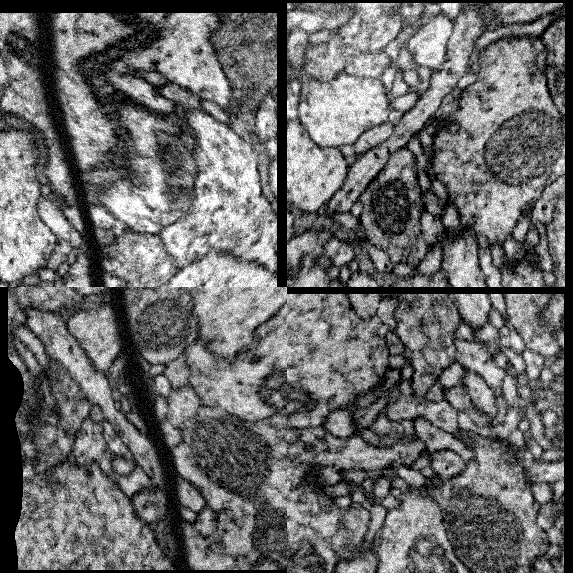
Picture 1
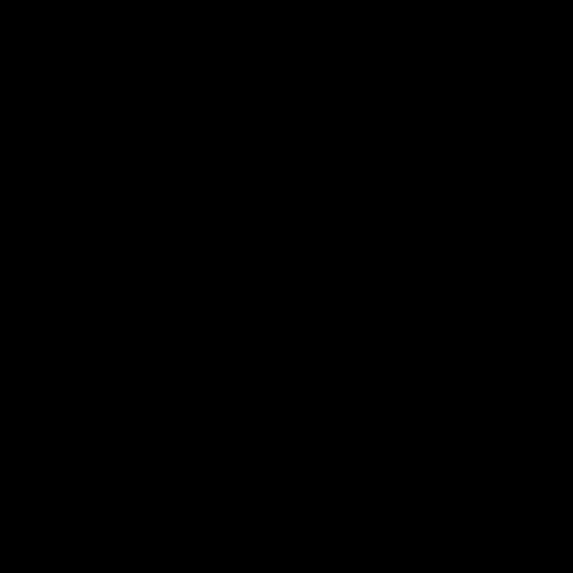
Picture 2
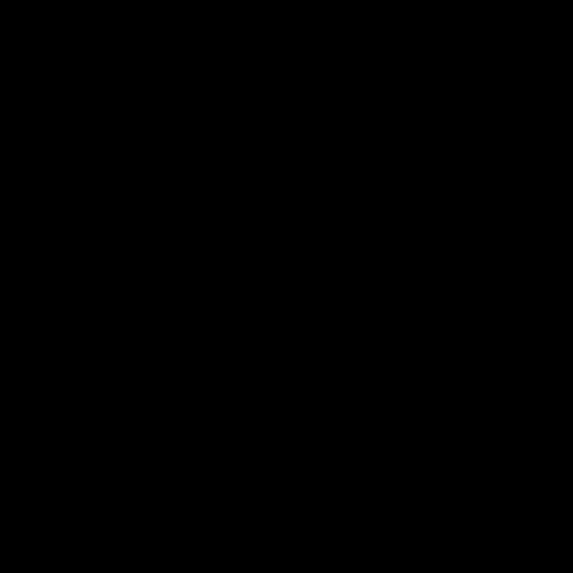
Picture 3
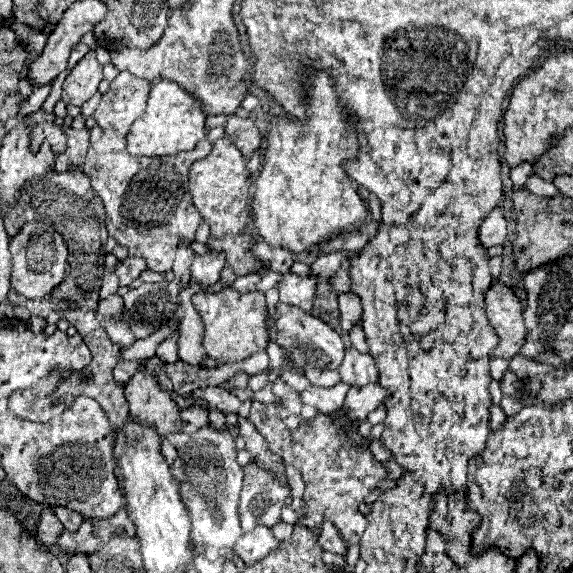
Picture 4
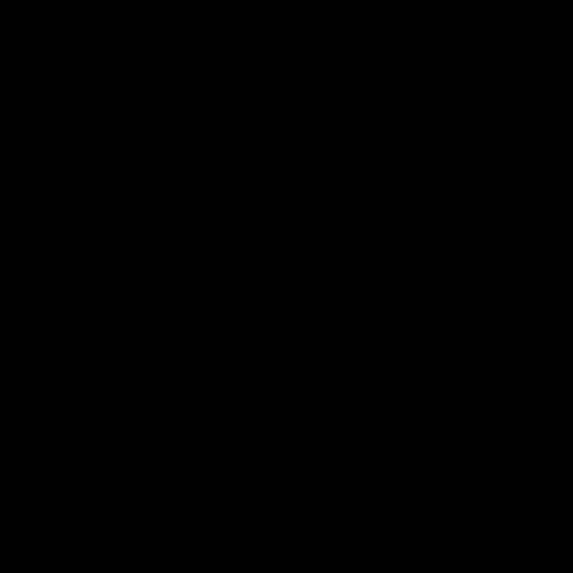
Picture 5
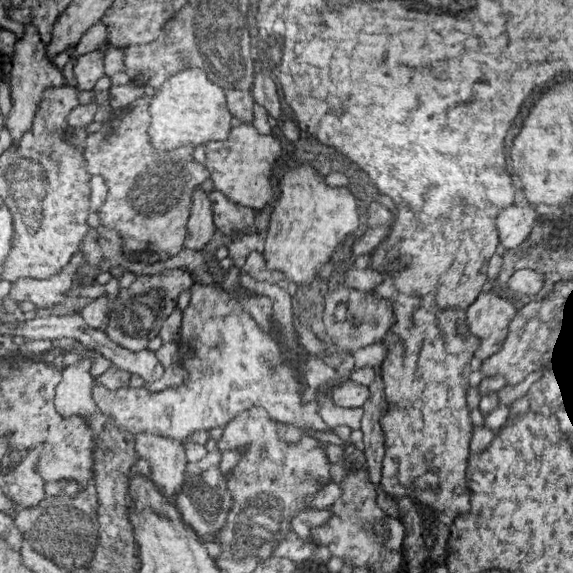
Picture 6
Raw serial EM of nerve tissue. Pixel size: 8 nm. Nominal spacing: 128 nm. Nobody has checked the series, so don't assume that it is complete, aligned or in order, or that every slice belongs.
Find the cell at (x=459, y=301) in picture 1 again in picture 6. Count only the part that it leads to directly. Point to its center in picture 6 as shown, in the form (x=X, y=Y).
(x=74, y=394)

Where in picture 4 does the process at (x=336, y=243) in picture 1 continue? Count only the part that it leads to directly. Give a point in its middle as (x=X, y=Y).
(x=279, y=260)

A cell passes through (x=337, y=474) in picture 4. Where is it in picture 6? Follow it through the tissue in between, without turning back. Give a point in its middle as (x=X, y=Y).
(x=359, y=530)

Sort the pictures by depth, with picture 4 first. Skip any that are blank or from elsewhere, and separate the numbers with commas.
4, 6, 1

